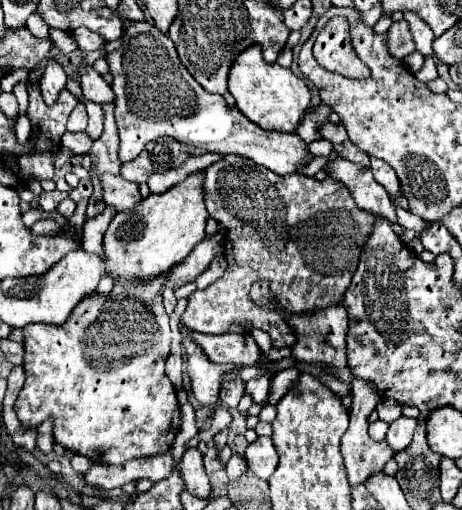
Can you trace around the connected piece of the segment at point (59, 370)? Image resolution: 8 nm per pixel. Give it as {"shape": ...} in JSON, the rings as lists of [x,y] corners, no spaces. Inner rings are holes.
{"shape":[[[214,233],[212,237],[204,237],[202,243],[198,243],[198,247],[194,247],[194,251],[190,251],[190,255],[178,265],[174,267],[166,277],[160,277],[156,279],[154,283],[146,285],[146,287],[122,287],[122,285],[114,285],[112,293],[102,297],[102,295],[90,295],[86,297],[70,315],[70,319],[64,323],[64,325],[28,325],[24,327],[24,371],[26,371],[26,383],[18,395],[18,401],[16,401],[16,413],[18,413],[18,419],[22,421],[24,427],[38,427],[48,415],[54,417],[54,441],[58,441],[60,445],[64,445],[66,449],[72,449],[80,455],[86,455],[88,459],[92,459],[94,463],[110,463],[110,465],[122,465],[124,461],[128,459],[136,459],[136,457],[148,457],[148,455],[156,455],[156,453],[166,453],[174,441],[174,435],[178,433],[180,429],[180,405],[178,405],[178,399],[176,399],[176,393],[174,393],[174,385],[170,383],[170,379],[166,377],[164,373],[164,361],[170,353],[170,325],[168,325],[168,313],[164,311],[164,305],[162,305],[162,295],[160,295],[160,289],[162,285],[166,283],[168,287],[172,289],[178,289],[186,283],[190,283],[190,279],[194,281],[196,275],[200,275],[208,265],[210,261],[214,259],[216,253],[224,251],[224,237],[220,233]]]}

